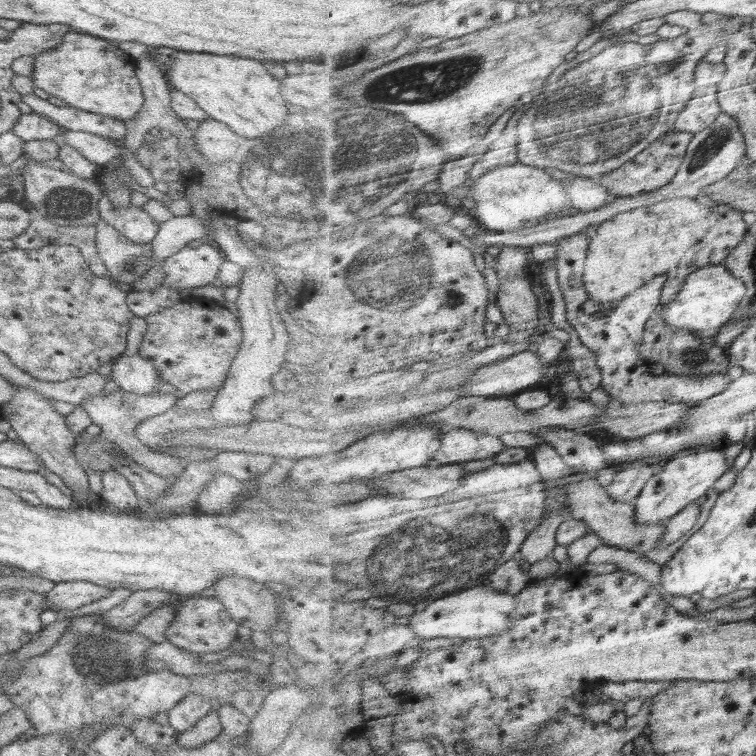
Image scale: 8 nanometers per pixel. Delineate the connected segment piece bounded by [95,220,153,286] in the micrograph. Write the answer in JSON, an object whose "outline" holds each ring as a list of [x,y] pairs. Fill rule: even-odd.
{"outline":[[[103,220],[96,224],[96,228],[95,245],[111,278],[132,286],[152,269],[151,243],[136,244]]]}

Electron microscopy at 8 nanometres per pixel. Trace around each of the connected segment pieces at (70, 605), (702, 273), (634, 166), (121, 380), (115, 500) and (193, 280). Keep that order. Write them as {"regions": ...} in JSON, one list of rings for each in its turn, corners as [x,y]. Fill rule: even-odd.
{"regions":[[[[86,581],[57,582],[52,590],[47,592],[45,598],[63,613],[73,611],[84,605],[101,600],[109,596],[111,589],[95,585]]],[[[725,264],[705,266],[689,274],[677,299],[665,310],[666,323],[669,328],[688,329],[702,338],[714,338],[734,318],[747,292],[746,282],[734,276]]],[[[686,131],[666,133],[660,141],[654,142],[650,148],[638,154],[633,161],[627,162],[621,169],[608,172],[597,179],[613,197],[634,197],[644,192],[667,187],[680,172],[695,135],[693,132]]],[[[123,354],[118,362],[113,364],[108,379],[113,380],[122,391],[152,395],[161,381],[161,376],[158,370],[155,370],[154,364],[146,362],[146,358],[142,358],[140,354]]],[[[114,469],[101,474],[103,494],[101,503],[123,511],[136,511],[139,500],[127,478],[115,472]]],[[[204,242],[194,248],[184,247],[163,261],[166,278],[162,285],[178,290],[218,284],[218,273],[225,259],[222,251]]]]}

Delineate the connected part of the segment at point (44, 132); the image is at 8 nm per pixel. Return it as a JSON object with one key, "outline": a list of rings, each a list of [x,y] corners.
{"outline":[[[33,112],[21,114],[11,131],[24,142],[30,142],[30,140],[53,140],[62,129],[49,118]]]}

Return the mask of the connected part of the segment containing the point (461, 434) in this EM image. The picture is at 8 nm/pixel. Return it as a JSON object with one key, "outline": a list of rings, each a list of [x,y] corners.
{"outline":[[[469,428],[452,429],[443,435],[442,448],[430,461],[430,467],[462,464],[470,460],[494,459],[506,449],[504,440],[498,435],[478,432]]]}

